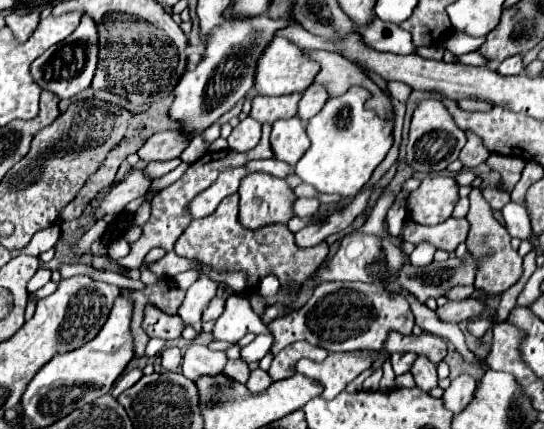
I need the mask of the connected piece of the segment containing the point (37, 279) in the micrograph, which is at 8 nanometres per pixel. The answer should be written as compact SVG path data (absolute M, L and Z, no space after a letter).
M38 268L38 272L32 276L32 280L28 282L28 292L36 292L38 288L42 288L44 284L50 282L50 270L48 268Z

